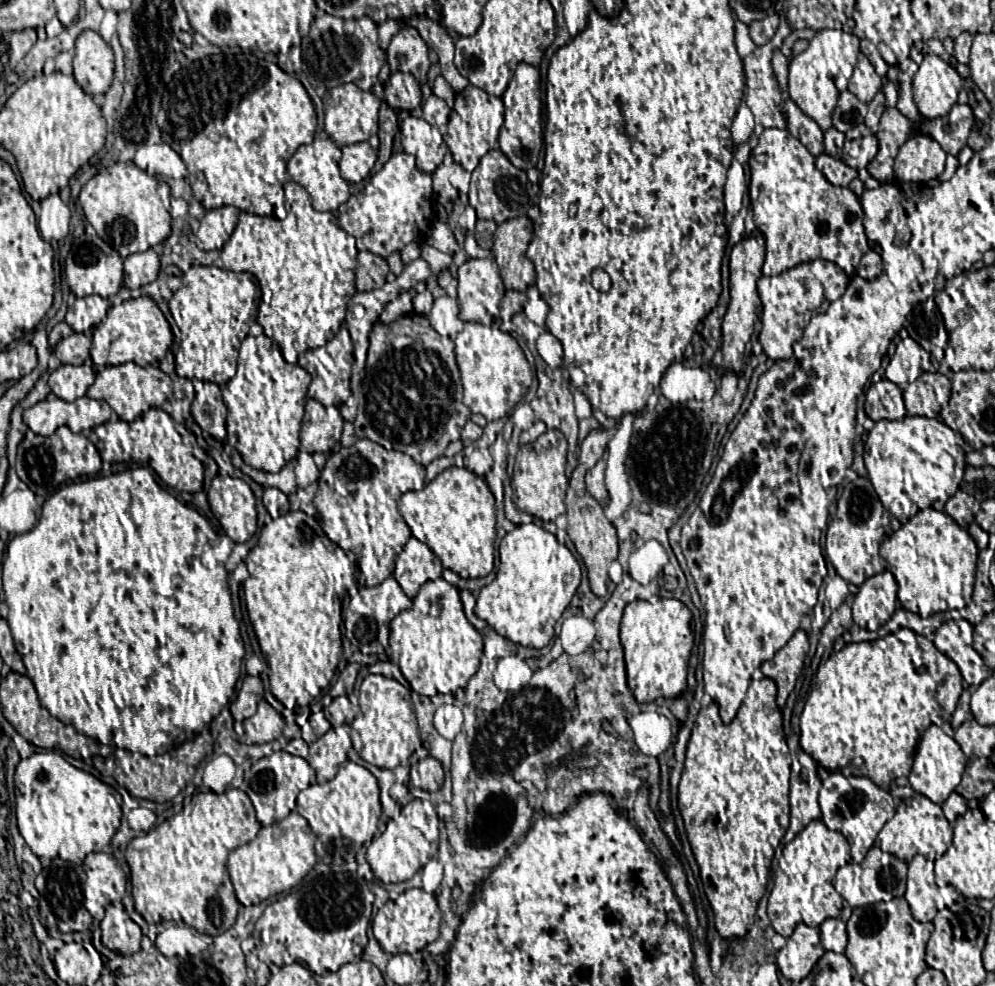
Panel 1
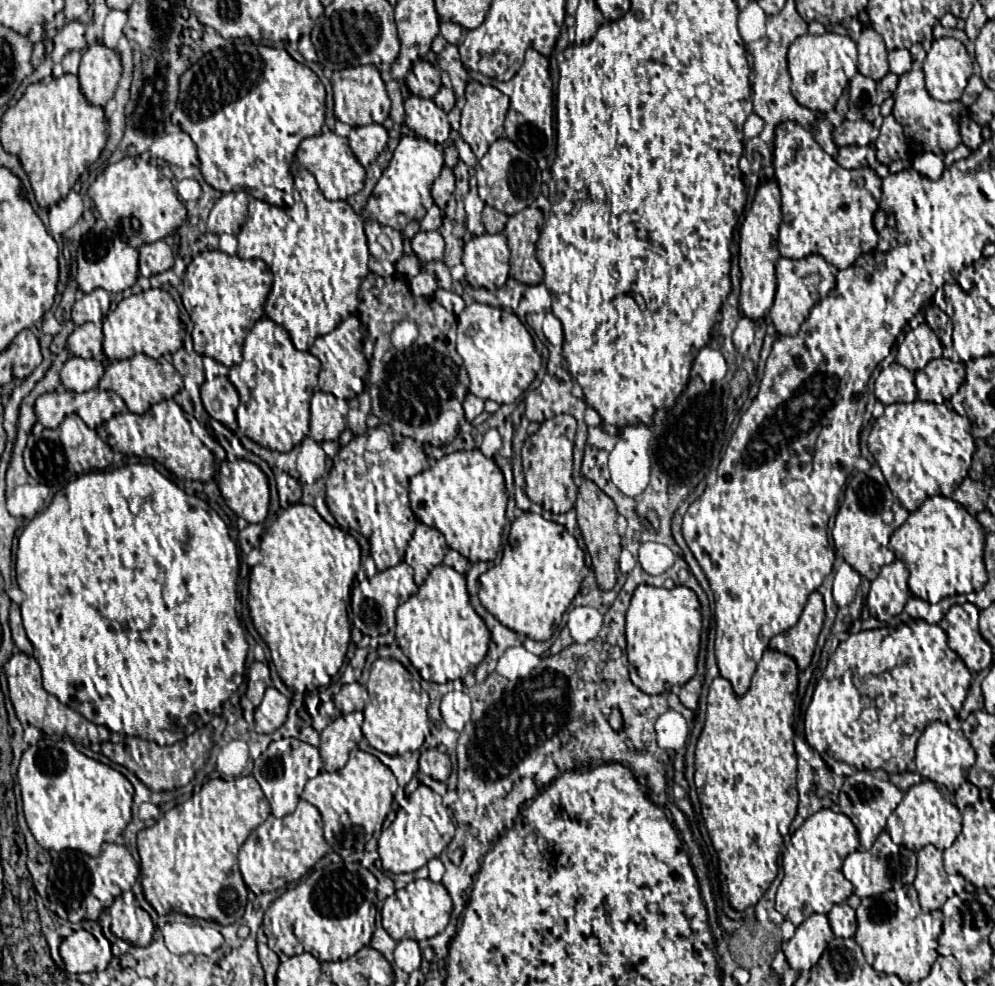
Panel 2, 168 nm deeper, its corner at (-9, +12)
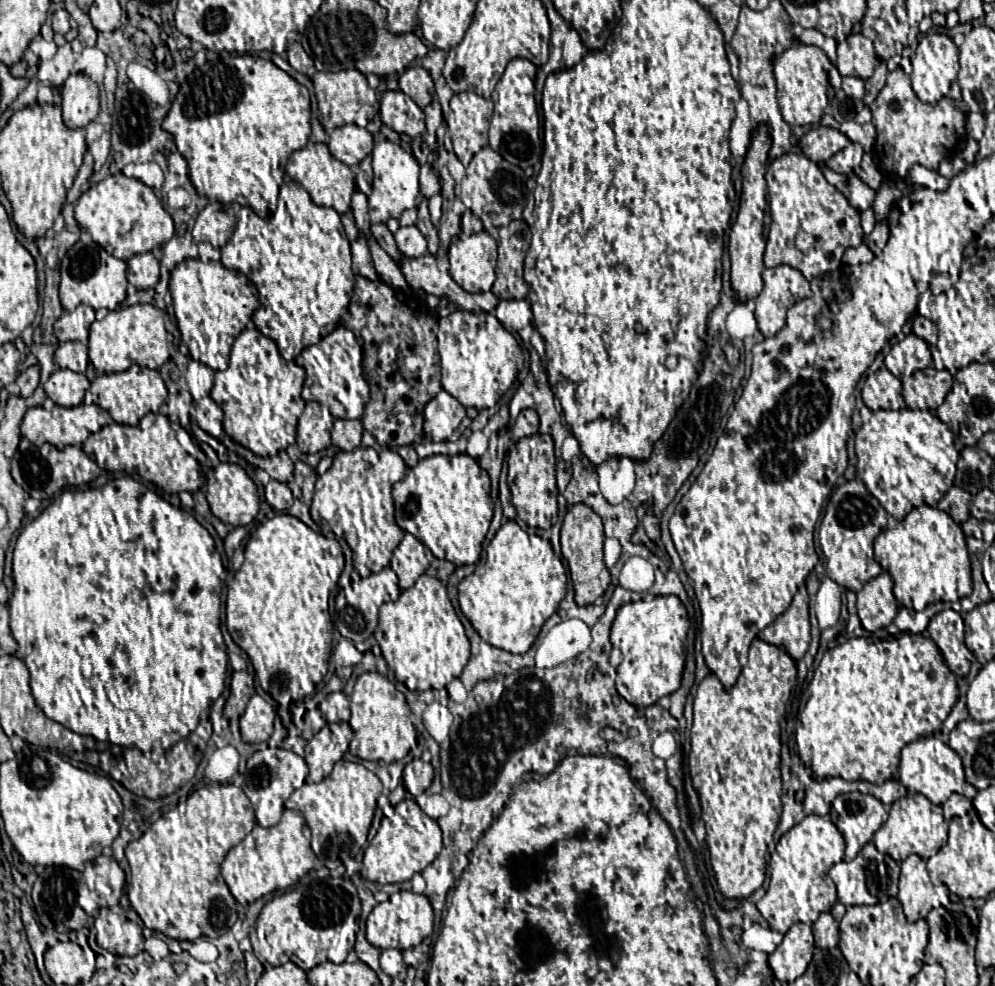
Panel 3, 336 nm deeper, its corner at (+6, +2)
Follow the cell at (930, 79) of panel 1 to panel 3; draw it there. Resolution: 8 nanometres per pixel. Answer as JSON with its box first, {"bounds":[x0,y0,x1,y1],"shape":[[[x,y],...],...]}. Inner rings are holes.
{"bounds":[911,33,959,103],"shape":[[[927,33],[927,35],[923,35],[921,41],[919,41],[919,47],[915,51],[915,57],[911,61],[913,61],[911,81],[913,81],[915,95],[923,103],[941,101],[949,93],[949,87],[957,79],[957,71],[959,71],[959,49],[953,43],[953,39],[947,37],[945,33]]]}

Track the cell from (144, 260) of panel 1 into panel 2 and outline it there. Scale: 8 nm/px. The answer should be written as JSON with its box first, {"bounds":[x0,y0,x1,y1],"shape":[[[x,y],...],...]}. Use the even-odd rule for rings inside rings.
{"bounds":[140,241,174,277],"shape":[[[164,241],[142,245],[140,249],[140,275],[152,277],[162,271],[168,271],[174,265],[174,253]]]}

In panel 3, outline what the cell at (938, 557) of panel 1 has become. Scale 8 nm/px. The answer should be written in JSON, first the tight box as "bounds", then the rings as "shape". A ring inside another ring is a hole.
{"bounds":[874,505,972,611],"shape":[[[921,505],[893,529],[881,531],[874,542],[874,557],[887,573],[891,573],[897,603],[900,598],[899,604],[903,606],[904,599],[906,606],[915,611],[923,611],[935,601],[959,601],[972,593],[966,536],[961,527],[941,509]]]}

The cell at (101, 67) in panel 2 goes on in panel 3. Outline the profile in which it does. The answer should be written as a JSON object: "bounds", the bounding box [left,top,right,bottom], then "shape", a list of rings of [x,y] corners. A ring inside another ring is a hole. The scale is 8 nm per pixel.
{"bounds":[61,73,99,129],"shape":[[[73,73],[61,91],[63,123],[69,129],[87,127],[99,113],[99,87],[83,73]]]}

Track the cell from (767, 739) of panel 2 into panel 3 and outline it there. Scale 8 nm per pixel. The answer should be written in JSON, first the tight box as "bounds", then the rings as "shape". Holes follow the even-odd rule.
{"bounds":[689,637,797,899],"shape":[[[757,637],[749,647],[749,663],[743,667],[737,683],[729,691],[723,689],[723,685],[719,685],[719,679],[711,673],[699,683],[695,695],[689,769],[693,785],[701,799],[701,817],[707,829],[711,865],[721,893],[729,899],[749,897],[755,889],[761,887],[765,879],[765,855],[768,854],[766,839],[773,839],[782,812],[780,722],[781,717],[785,715],[785,703],[791,697],[795,681],[797,663],[789,657],[789,653]]]}

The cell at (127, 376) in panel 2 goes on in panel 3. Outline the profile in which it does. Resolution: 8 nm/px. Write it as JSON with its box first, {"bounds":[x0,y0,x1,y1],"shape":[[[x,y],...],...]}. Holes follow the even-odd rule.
{"bounds":[85,365,167,425],"shape":[[[133,365],[131,369],[121,373],[97,377],[85,393],[85,403],[95,403],[103,407],[117,423],[123,423],[123,425],[137,425],[143,415],[157,413],[165,399],[167,399],[167,387],[159,371],[139,367],[139,365]]]}

